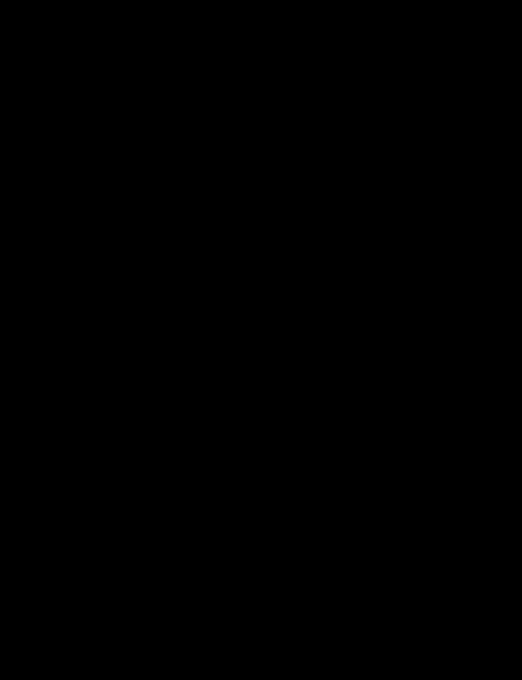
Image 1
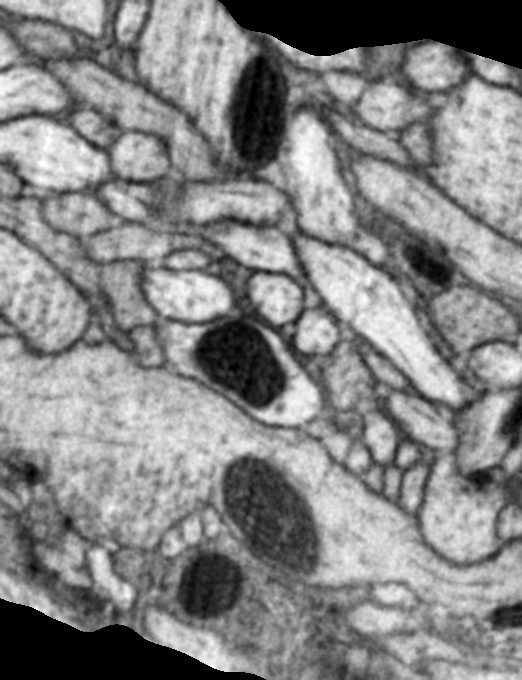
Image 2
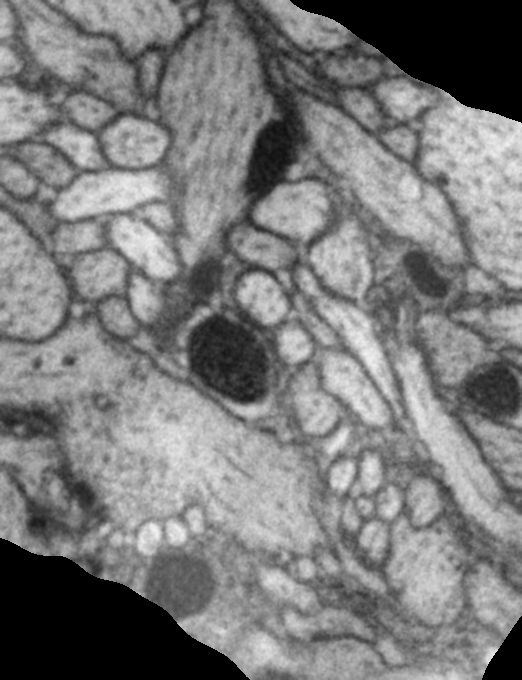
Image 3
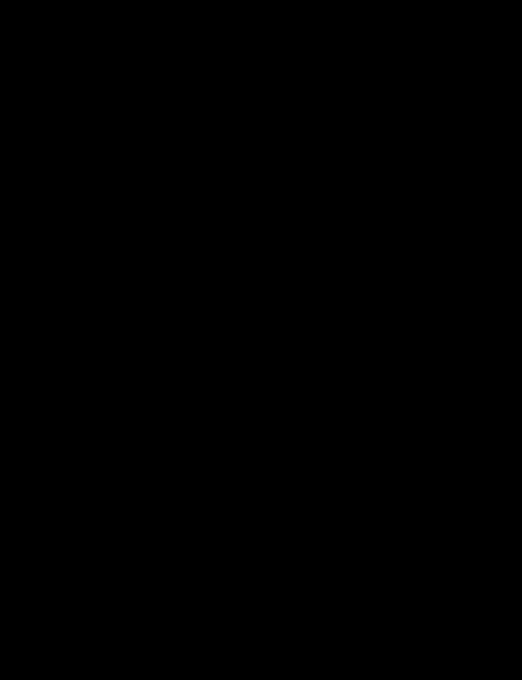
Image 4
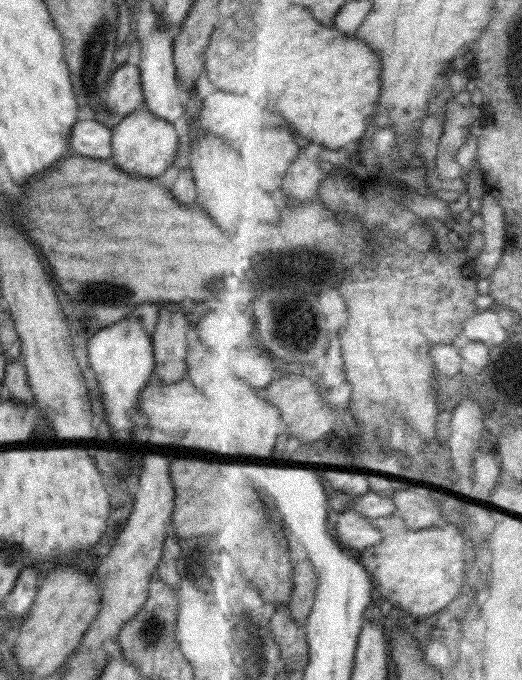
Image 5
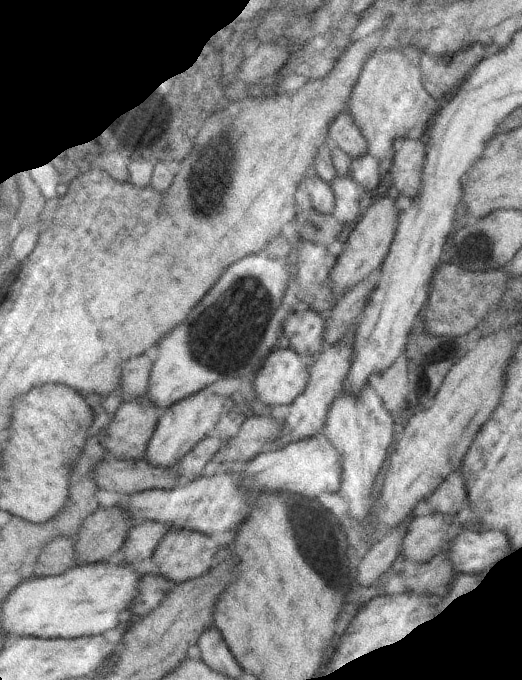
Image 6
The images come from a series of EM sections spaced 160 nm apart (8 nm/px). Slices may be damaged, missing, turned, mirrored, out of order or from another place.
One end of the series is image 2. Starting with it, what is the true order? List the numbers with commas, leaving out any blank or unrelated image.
2, 6, 3, 5

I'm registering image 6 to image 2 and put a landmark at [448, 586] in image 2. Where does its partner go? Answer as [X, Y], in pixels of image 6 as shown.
[367, 49]

